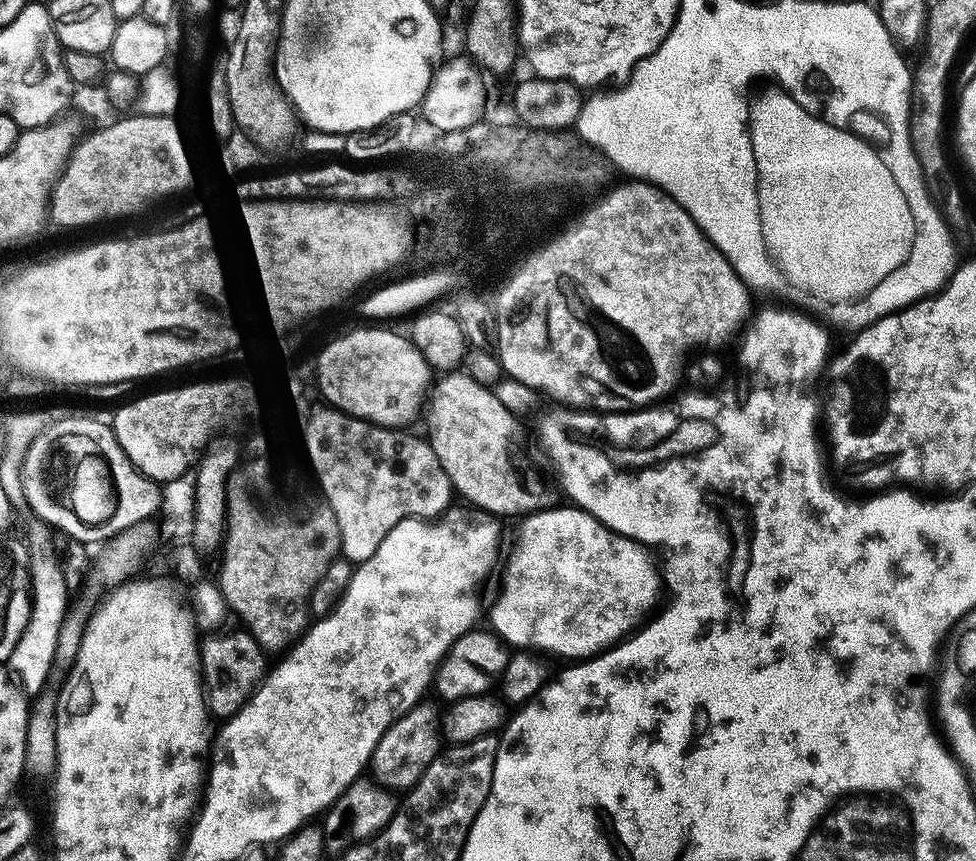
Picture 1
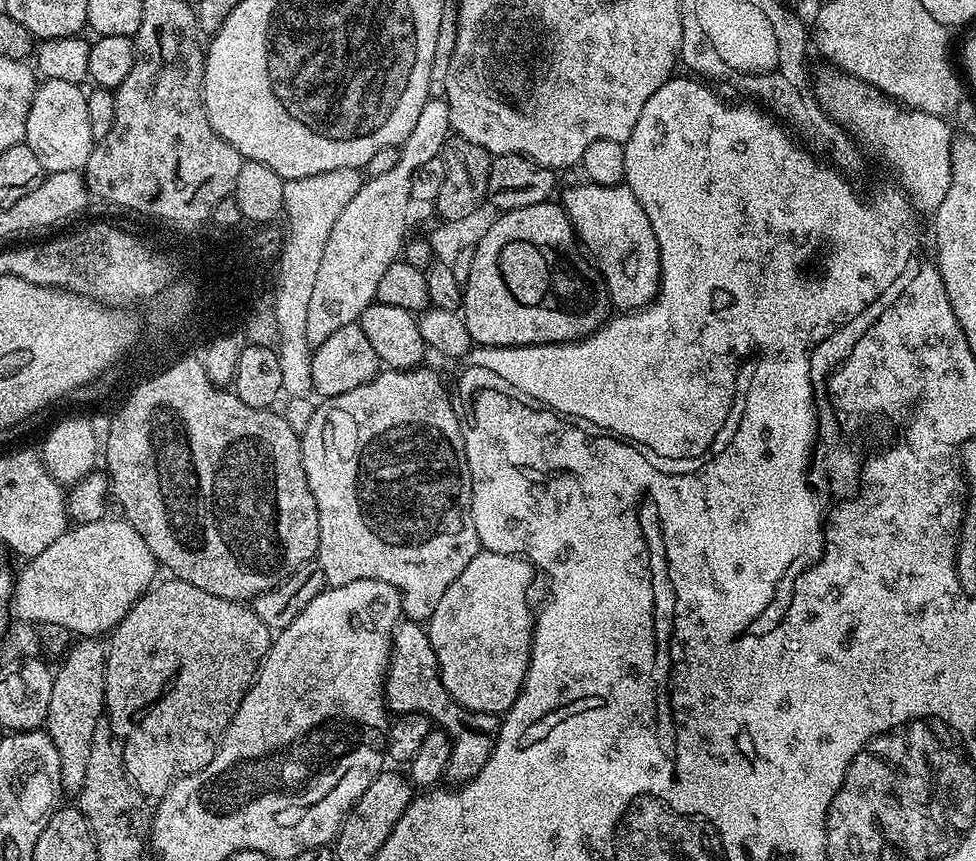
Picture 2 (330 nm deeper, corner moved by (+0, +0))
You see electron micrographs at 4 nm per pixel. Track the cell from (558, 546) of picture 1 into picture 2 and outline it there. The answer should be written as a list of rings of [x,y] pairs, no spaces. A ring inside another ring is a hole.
[[[481,550],[476,553],[476,557],[460,571],[458,578],[454,578],[452,584],[447,585],[443,589],[444,592],[440,596],[440,601],[431,609],[432,621],[426,624],[426,633],[430,638],[430,642],[436,651],[438,658],[438,666],[440,667],[440,677],[446,686],[449,697],[454,701],[457,700],[462,707],[468,708],[469,713],[474,712],[490,712],[493,714],[503,714],[507,712],[510,706],[514,706],[516,696],[520,693],[520,687],[524,684],[524,676],[528,673],[528,660],[532,657],[532,626],[534,623],[534,607],[528,601],[528,591],[532,588],[532,575],[534,569],[528,560],[522,556],[511,556],[510,554],[502,554],[501,552],[489,552]]]

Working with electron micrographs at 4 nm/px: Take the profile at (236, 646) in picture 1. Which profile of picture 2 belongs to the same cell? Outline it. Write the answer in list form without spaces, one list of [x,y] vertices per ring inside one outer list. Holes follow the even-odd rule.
[[[168,578],[165,584],[157,583],[132,605],[110,638],[112,645],[107,645],[104,661],[106,723],[113,736],[122,737],[124,769],[136,789],[145,797],[159,798],[177,780],[202,770],[212,761],[220,747],[221,737],[232,725],[246,694],[252,689],[260,663],[272,646],[274,633],[247,603],[218,598],[214,594],[206,594],[206,590],[198,590],[198,586],[190,582]],[[140,664],[160,664],[160,668],[164,668],[164,676],[172,680],[172,684],[168,684],[172,692],[164,696],[160,712],[152,712],[152,716],[148,716],[144,732],[140,732]]]

